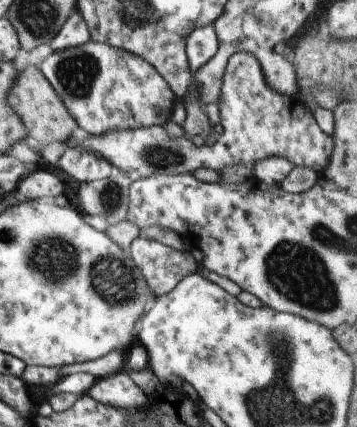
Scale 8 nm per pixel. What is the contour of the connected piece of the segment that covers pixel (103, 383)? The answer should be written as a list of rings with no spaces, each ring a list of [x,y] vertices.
[[[123,372],[97,379],[86,393],[98,403],[125,409],[142,407],[147,400],[142,390]]]

